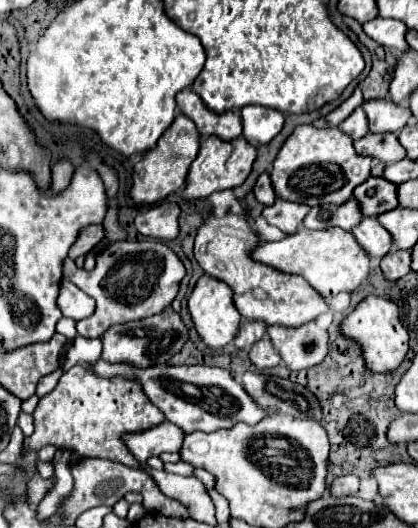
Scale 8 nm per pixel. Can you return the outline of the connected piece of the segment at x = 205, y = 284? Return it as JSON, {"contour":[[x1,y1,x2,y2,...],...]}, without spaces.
{"contour":[[201,275,191,297,189,297,189,311,195,321,195,327,201,335,201,339,211,347,211,349,221,349,225,347,239,329,241,323,241,313,233,309,233,291,225,285,225,281,217,281,215,277]]}

